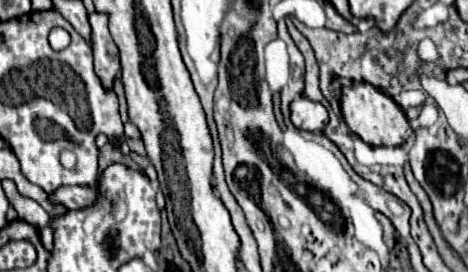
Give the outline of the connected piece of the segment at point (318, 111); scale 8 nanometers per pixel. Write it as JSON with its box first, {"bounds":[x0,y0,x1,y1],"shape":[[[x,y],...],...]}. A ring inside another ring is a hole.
{"bounds":[289,96,329,132],"shape":[[[305,96],[295,98],[291,102],[289,110],[291,110],[291,122],[299,130],[319,132],[319,130],[325,128],[327,120],[329,120],[325,106],[319,104],[319,102],[313,102],[313,100],[305,98]]]}

